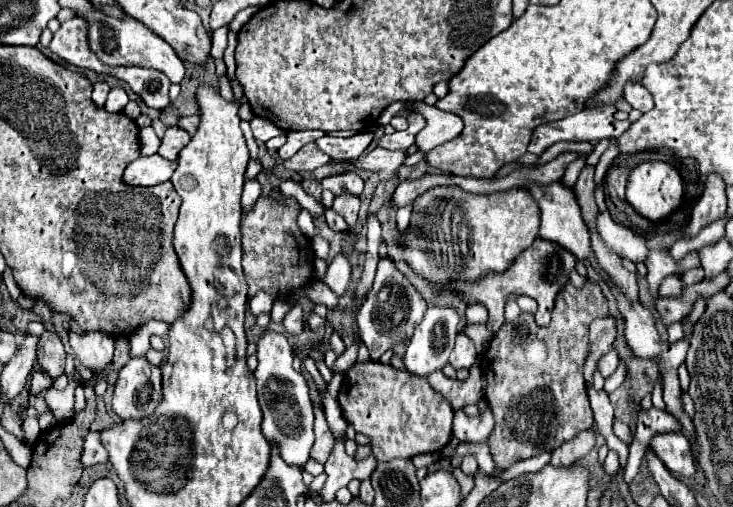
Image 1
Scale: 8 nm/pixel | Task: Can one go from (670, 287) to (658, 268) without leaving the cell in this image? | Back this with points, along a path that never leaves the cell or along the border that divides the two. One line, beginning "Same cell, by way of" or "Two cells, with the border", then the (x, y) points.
Two cells, with the border (659, 297), (658, 286), (660, 285), (660, 282), (664, 278), (667, 278), (668, 276), (679, 276)

